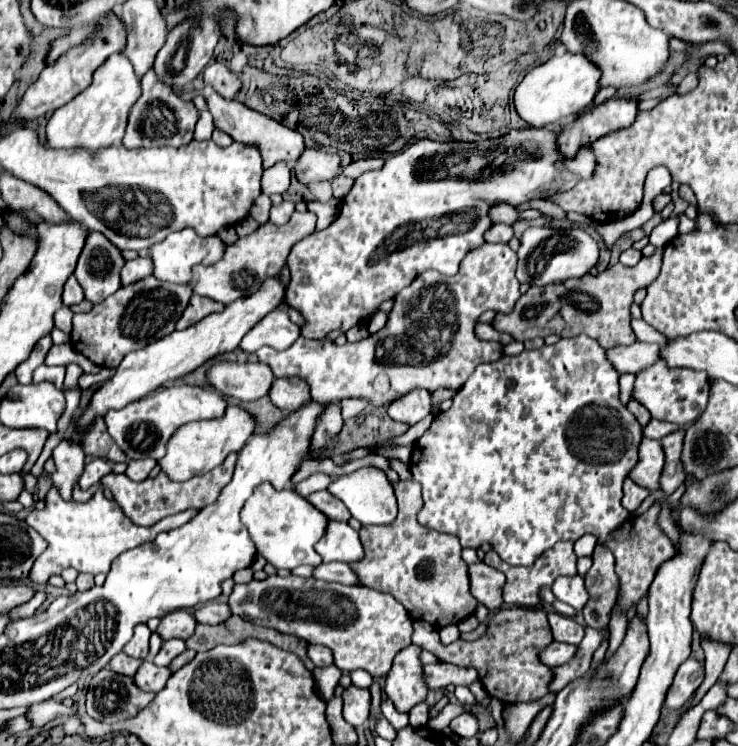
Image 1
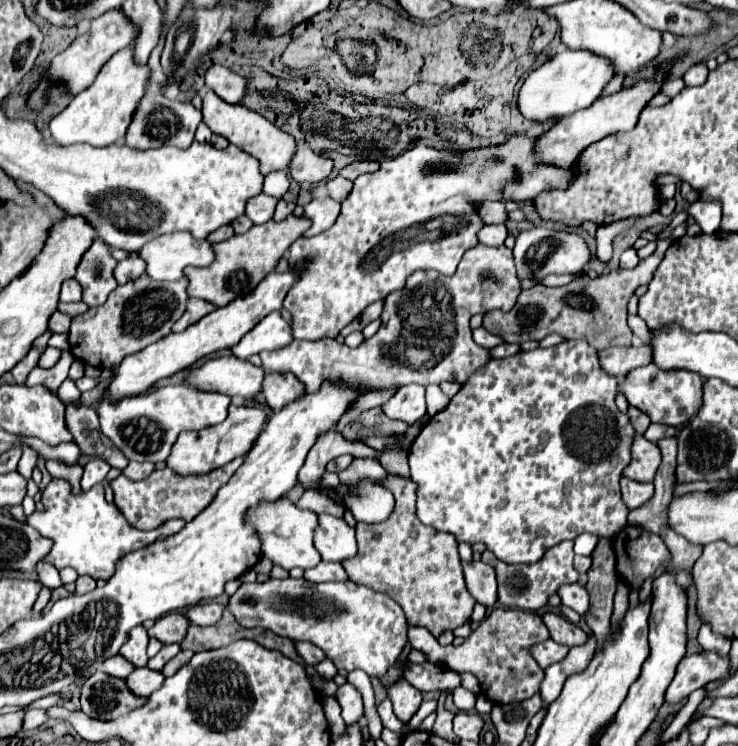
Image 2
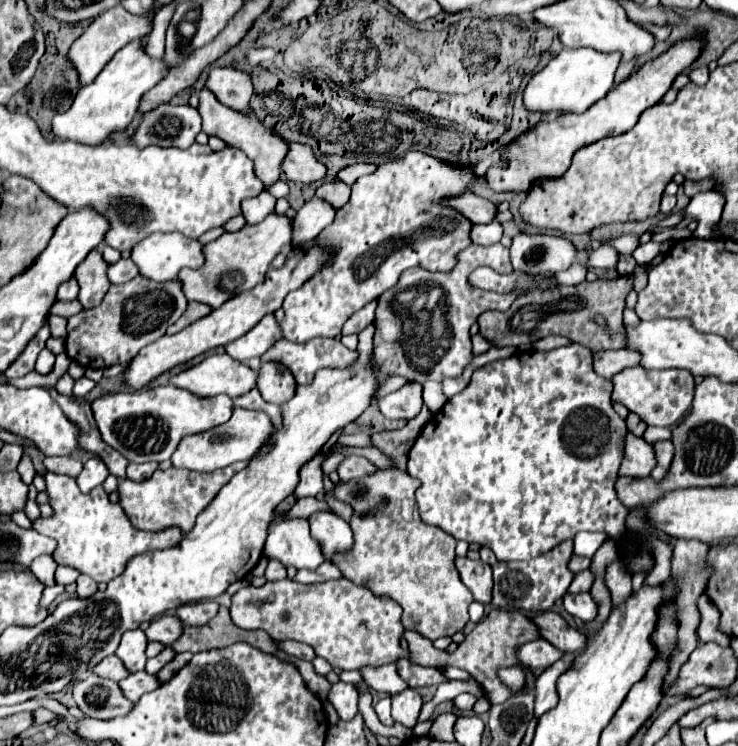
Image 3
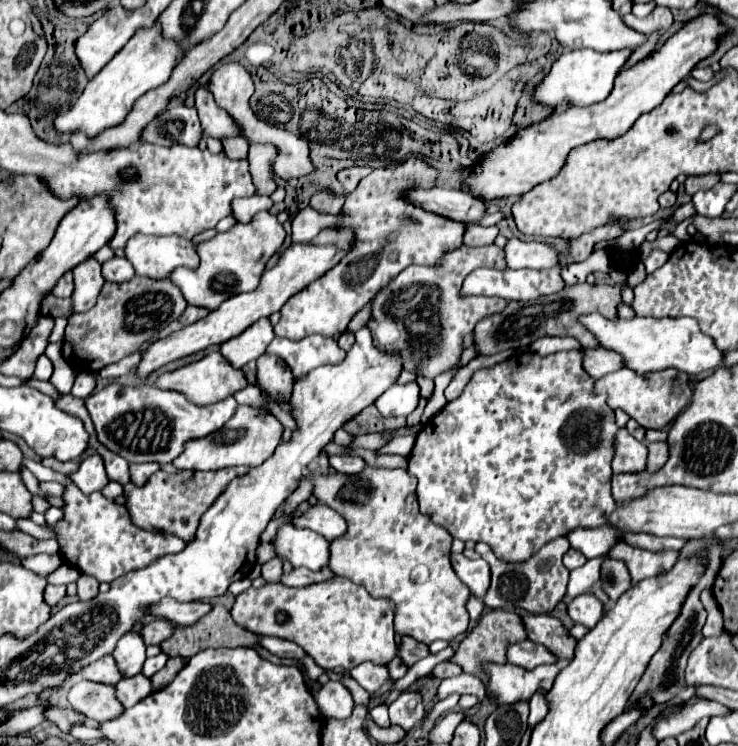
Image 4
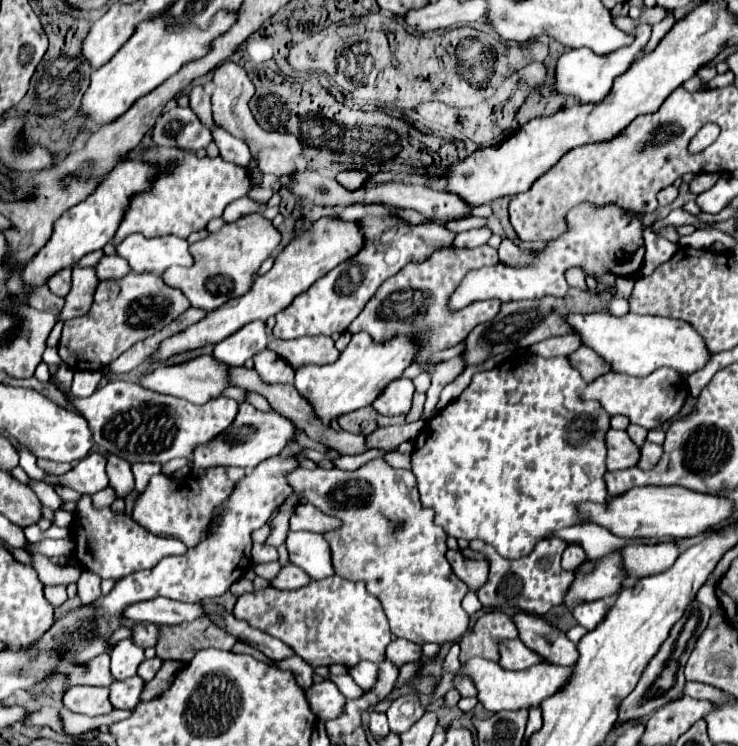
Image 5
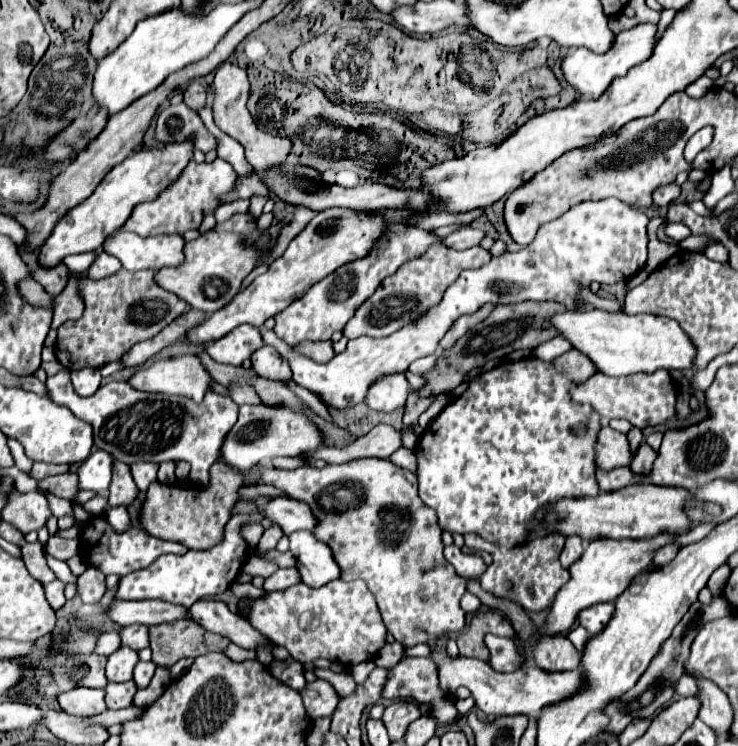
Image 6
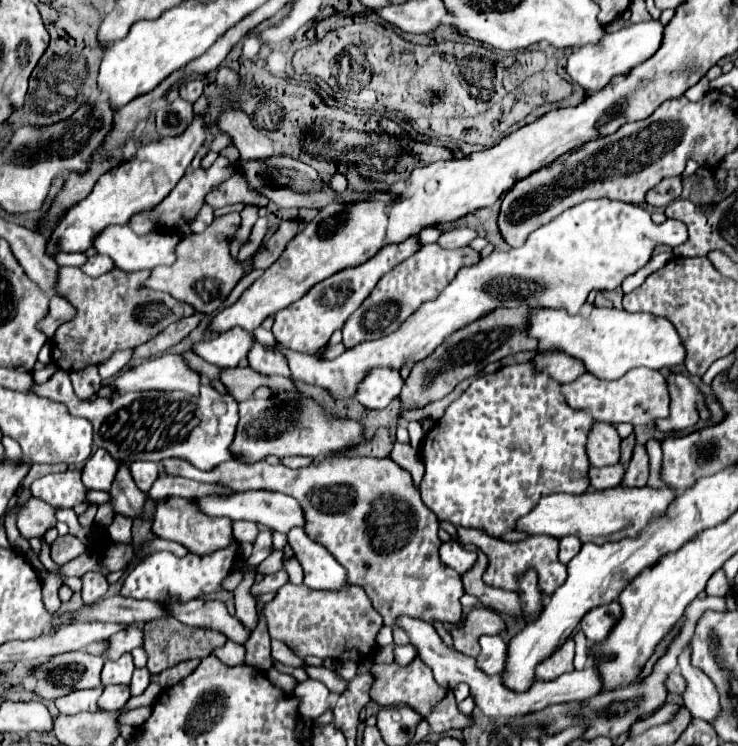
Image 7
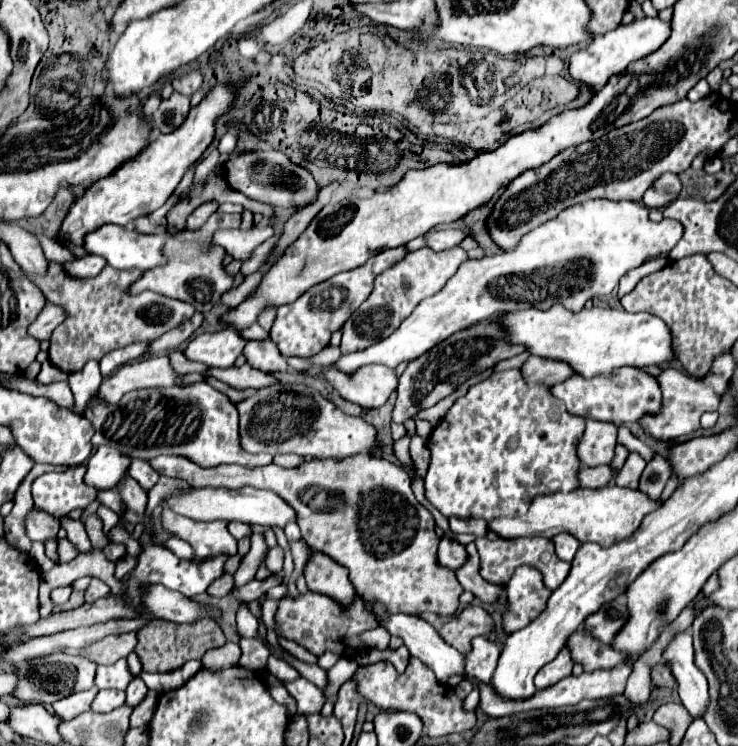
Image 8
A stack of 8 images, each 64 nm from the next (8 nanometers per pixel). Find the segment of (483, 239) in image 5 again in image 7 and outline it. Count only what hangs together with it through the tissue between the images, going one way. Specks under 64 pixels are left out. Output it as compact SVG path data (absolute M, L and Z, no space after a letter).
M450 228L450 230L444 230L438 238L438 246L442 248L462 248L462 246L468 246L468 242L476 238L476 232L474 230L468 230L468 228Z

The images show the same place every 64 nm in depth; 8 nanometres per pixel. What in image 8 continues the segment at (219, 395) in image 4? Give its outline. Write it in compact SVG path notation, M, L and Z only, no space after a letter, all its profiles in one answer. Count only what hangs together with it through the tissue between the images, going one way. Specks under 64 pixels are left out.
M150 356L140 362L128 362L120 366L112 376L104 378L96 398L116 404L130 390L140 388L166 388L174 386L176 374L168 364L168 356Z

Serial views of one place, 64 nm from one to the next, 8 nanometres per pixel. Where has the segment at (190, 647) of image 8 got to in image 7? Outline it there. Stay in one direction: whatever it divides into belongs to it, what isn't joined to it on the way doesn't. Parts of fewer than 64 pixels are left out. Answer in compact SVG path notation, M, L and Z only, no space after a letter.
M158 618L158 620L150 620L144 624L144 650L148 654L148 664L146 668L150 670L150 674L158 674L170 666L176 666L178 662L184 660L192 660L192 658L206 658L214 648L224 646L226 644L226 636L210 630L210 628L188 628L186 624L180 624L178 620L172 618Z

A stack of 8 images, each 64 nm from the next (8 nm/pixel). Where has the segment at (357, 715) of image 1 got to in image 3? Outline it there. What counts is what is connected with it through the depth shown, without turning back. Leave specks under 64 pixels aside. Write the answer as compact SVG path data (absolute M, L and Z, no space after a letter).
M332 684L328 692L328 702L334 706L340 720L352 720L352 716L358 712L358 692L352 684Z

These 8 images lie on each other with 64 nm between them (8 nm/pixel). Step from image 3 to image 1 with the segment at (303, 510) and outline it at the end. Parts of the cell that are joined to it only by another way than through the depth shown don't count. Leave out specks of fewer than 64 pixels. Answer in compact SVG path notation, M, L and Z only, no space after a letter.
M326 490L308 494L306 500L308 500L314 508L318 508L322 514L326 514L328 518L332 518L332 520L344 520L344 522L348 522L348 518L350 518L348 508L344 508L344 504L340 504L336 498L332 498L332 494L326 492Z

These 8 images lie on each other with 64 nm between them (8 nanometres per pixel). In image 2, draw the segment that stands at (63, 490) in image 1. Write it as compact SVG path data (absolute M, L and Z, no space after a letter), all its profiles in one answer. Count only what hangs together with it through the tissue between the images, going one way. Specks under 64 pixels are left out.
M22 437L21 443L34 448L38 454L42 454L46 458L64 460L66 464L76 464L78 456L82 454L76 444L60 444L60 448L48 448L42 440L36 440L36 437Z

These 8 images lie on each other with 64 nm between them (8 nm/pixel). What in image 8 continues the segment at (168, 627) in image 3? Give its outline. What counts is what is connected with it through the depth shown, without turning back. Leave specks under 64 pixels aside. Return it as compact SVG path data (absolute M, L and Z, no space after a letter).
M118 634L118 636L106 636L86 648L80 650L80 656L88 658L94 664L114 664L120 658L126 658L136 646L136 634Z

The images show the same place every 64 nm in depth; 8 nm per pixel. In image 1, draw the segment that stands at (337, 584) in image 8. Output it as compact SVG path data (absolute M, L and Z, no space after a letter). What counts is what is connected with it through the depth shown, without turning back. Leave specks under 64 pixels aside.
M262 484L252 494L252 500L244 504L240 516L242 524L248 528L258 548L258 554L264 556L276 568L292 570L302 564L316 566L322 562L322 558L314 550L314 544L316 540L320 540L320 536L324 536L324 524L328 522L328 518L300 494L288 488L276 492L270 484Z

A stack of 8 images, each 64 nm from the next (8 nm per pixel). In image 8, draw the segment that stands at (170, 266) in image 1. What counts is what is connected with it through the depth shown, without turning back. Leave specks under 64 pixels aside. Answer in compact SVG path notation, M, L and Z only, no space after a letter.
M104 224L102 228L90 232L84 236L84 250L88 254L96 254L102 256L110 266L118 268L118 270L130 270L130 268L138 268L138 270L150 270L156 268L160 264L164 264L164 254L160 252L160 248L164 246L166 236L150 236L150 234L138 234L136 230L128 228L128 226L116 226L116 224Z

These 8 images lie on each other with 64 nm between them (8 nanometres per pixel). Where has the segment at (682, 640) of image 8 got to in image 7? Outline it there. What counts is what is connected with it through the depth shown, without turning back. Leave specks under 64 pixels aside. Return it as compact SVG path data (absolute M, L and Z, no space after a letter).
M686 646L684 652L678 656L678 666L680 674L686 680L686 690L682 692L684 706L690 710L692 718L698 716L706 722L712 722L716 718L716 712L720 712L718 692L712 680L702 670L690 664L690 646Z

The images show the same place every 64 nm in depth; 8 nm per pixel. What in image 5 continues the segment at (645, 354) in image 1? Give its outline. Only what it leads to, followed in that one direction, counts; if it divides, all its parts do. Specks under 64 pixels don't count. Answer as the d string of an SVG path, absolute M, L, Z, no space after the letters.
M580 346L572 354L568 354L568 360L574 368L578 368L580 376L586 382L592 382L592 380L596 380L596 376L602 376L604 372L608 372L608 368L604 368L604 364L600 364L600 356L596 356L596 352L588 352L588 348L584 348L584 346Z

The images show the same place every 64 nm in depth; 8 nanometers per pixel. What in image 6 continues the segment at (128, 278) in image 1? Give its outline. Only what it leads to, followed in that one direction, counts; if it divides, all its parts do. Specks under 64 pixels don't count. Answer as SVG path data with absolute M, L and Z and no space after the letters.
M100 252L100 254L94 258L92 266L88 268L88 278L100 280L100 278L104 278L104 276L112 276L112 272L118 272L120 268L122 268L120 260L116 260L114 256L108 256L106 252Z

